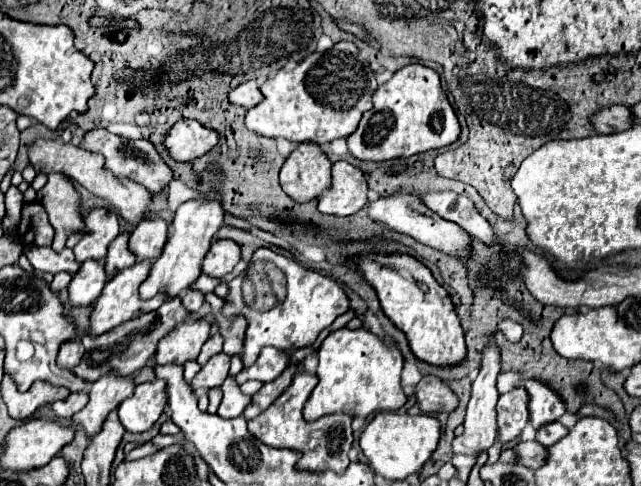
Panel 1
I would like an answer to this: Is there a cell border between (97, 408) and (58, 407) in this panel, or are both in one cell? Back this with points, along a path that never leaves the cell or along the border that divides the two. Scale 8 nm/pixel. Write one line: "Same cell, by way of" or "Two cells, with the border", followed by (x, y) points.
Two cells, with the border (71, 422), (73, 416), (77, 415), (77, 412), (80, 412), (88, 404), (88, 390)

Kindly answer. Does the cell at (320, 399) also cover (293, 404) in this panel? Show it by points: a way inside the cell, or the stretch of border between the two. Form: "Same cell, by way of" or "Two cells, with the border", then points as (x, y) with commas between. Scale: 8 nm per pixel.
Two cells, with the border (316, 374), (318, 384), (313, 388), (309, 399), (305, 402), (303, 408), (304, 419), (307, 422), (314, 422), (326, 415), (345, 413)

